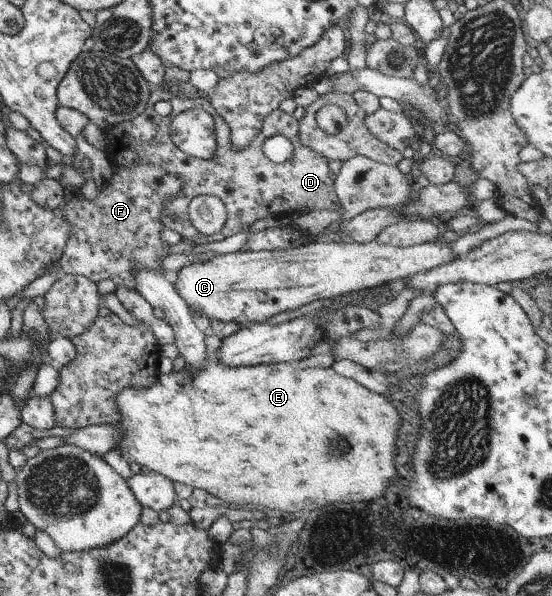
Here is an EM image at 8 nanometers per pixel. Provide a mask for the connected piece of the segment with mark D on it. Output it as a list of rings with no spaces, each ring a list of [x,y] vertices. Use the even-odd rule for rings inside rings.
[[[157,86],[150,89],[150,98],[146,102],[146,108],[140,116],[128,122],[108,125],[102,131],[106,138],[106,148],[103,152],[107,155],[113,166],[132,166],[132,164],[154,164],[162,166],[166,172],[174,174],[182,182],[182,190],[172,196],[170,200],[164,200],[164,208],[160,208],[160,222],[166,228],[177,232],[182,240],[193,244],[208,244],[216,240],[223,240],[236,232],[243,232],[249,226],[266,216],[280,218],[282,216],[298,215],[312,210],[336,210],[341,208],[334,194],[333,180],[335,174],[328,168],[327,158],[318,156],[310,148],[304,148],[300,144],[299,121],[292,118],[282,110],[276,109],[269,112],[262,120],[262,126],[258,134],[248,142],[242,150],[232,150],[230,142],[230,128],[224,119],[213,109],[213,106],[205,98],[186,98],[178,94],[171,86]],[[159,100],[170,103],[171,112],[166,116],[160,116],[154,111],[154,104]],[[190,109],[202,109],[212,116],[215,127],[218,153],[220,158],[213,160],[197,159],[183,153],[176,148],[170,140],[168,126],[172,118],[182,111]],[[274,135],[288,138],[294,152],[292,158],[283,163],[270,162],[260,146],[264,139]],[[198,195],[215,196],[222,202],[226,210],[226,220],[220,232],[203,235],[198,234],[187,215],[187,206],[190,200]]]

